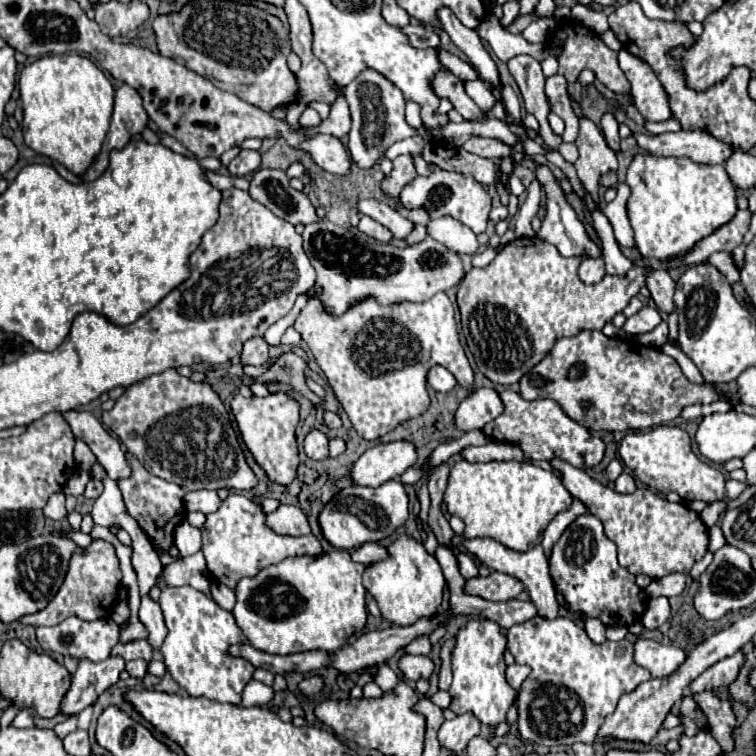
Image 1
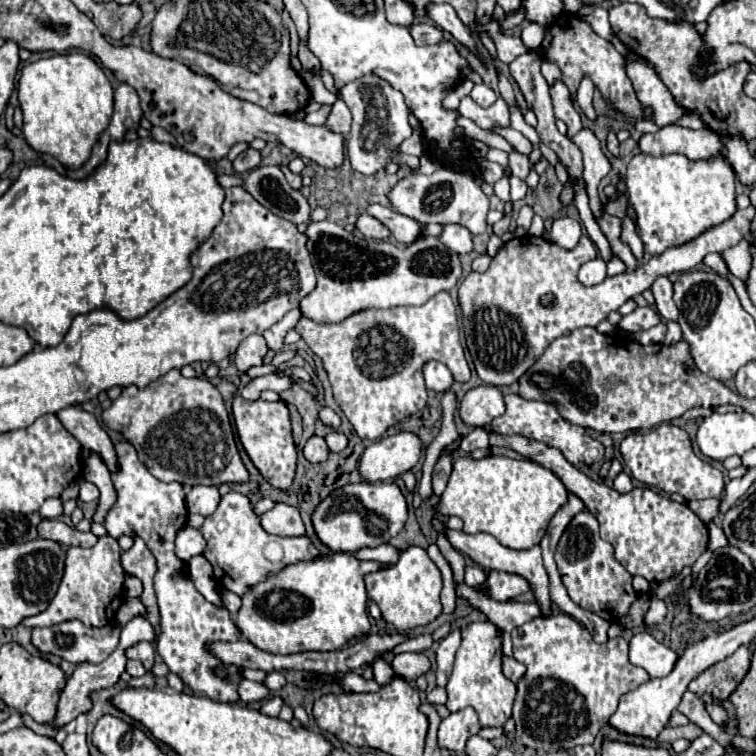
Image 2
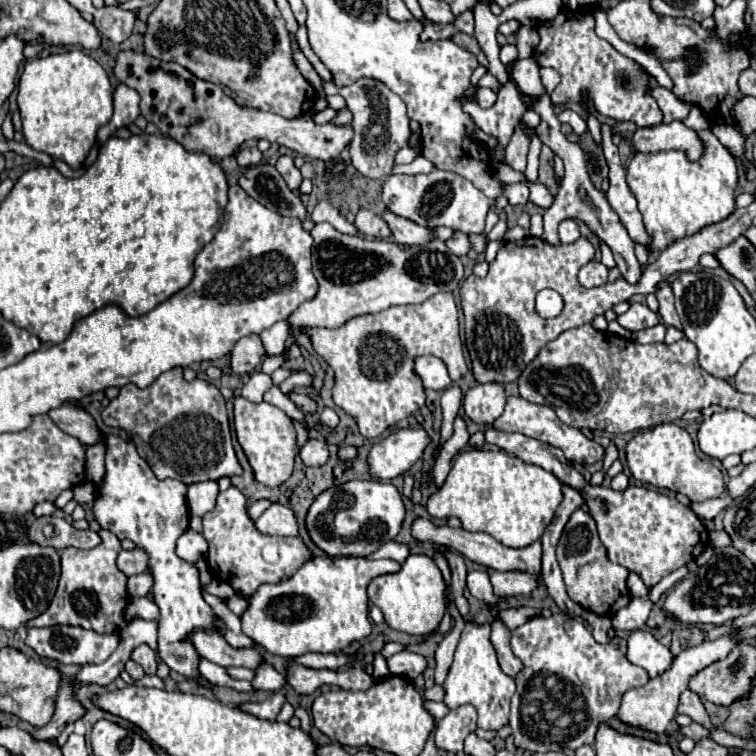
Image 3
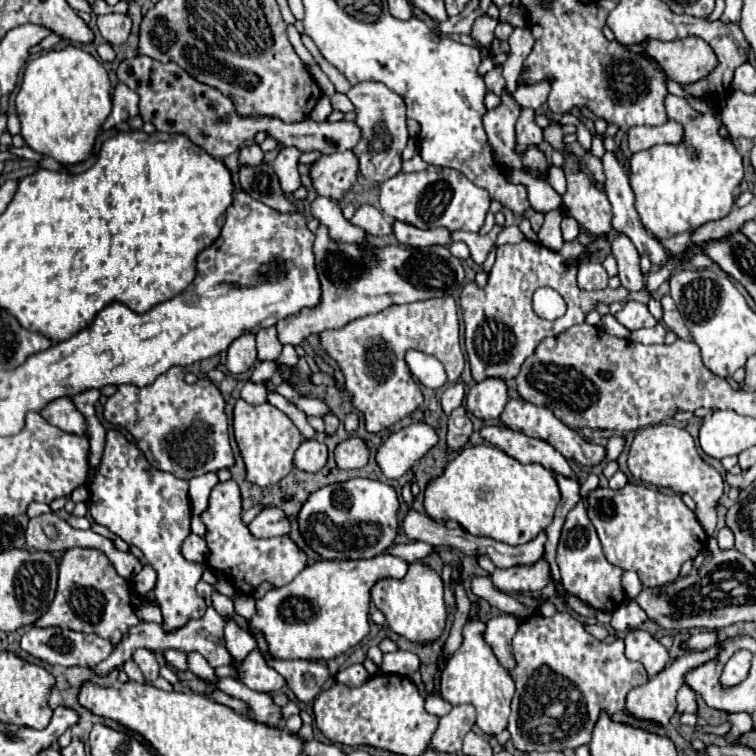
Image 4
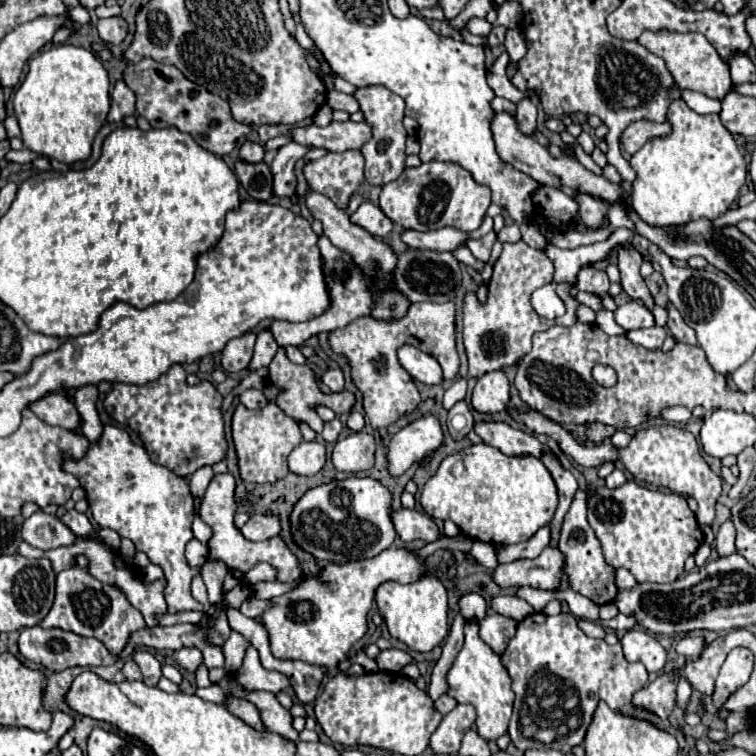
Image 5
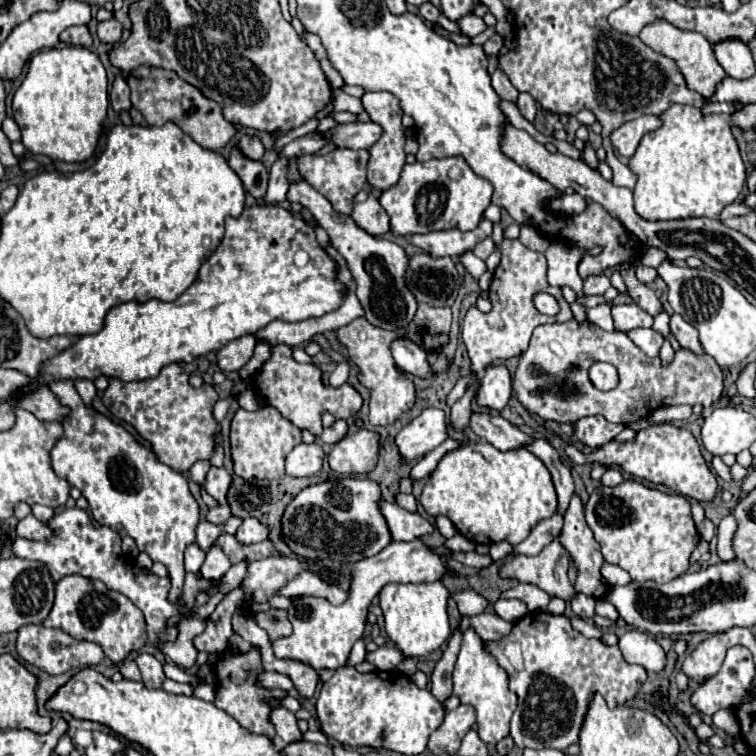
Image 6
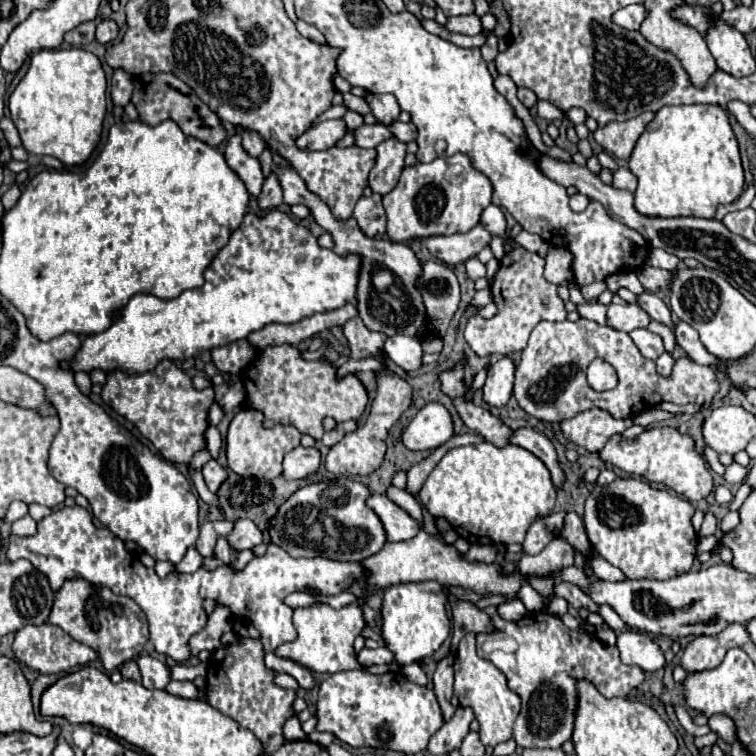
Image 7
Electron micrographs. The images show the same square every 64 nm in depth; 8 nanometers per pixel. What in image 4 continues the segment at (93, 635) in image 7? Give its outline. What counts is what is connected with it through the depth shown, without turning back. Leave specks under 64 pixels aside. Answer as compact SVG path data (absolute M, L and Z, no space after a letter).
M70 548L66 550L60 562L56 598L50 604L48 612L36 622L36 626L58 626L84 634L96 634L104 640L110 640L116 646L122 640L124 632L128 632L128 628L140 624L140 618L136 616L134 606L128 600L128 594L130 590L126 580L116 574L114 566L102 550Z

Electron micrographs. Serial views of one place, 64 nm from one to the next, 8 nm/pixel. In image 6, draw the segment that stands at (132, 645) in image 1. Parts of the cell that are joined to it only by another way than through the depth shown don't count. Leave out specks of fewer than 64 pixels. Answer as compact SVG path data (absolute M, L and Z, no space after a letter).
M140 652L136 656L136 664L142 672L142 682L146 688L162 688L162 682L166 680L166 676L162 670L162 664L152 654Z

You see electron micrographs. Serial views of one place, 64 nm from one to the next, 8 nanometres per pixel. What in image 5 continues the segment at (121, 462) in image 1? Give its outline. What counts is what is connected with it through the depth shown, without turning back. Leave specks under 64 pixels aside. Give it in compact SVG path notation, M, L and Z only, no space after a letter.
M50 392L48 396L44 396L44 400L36 400L36 404L30 404L28 408L46 424L60 426L66 430L74 430L80 422L76 406L60 392Z

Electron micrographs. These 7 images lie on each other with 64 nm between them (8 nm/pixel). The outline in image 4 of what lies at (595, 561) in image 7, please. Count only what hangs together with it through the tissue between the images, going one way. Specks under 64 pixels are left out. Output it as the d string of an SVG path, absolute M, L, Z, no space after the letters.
M624 570L624 572L622 572L622 588L624 588L624 592L626 592L630 598L634 598L634 596L640 594L642 584L640 584L640 578L636 576L636 572L630 572L630 570Z

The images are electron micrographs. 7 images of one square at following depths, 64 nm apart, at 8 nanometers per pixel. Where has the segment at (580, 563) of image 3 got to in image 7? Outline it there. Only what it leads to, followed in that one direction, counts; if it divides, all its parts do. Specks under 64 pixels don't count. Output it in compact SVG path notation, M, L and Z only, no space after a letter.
M574 512L566 514L564 528L562 528L562 538L566 538L566 540L568 540L568 542L570 542L570 544L576 548L576 550L584 552L584 554L586 554L586 558L594 554L592 544L590 544L588 536L586 536L584 524L582 524L580 516L578 516L578 514L574 514Z

